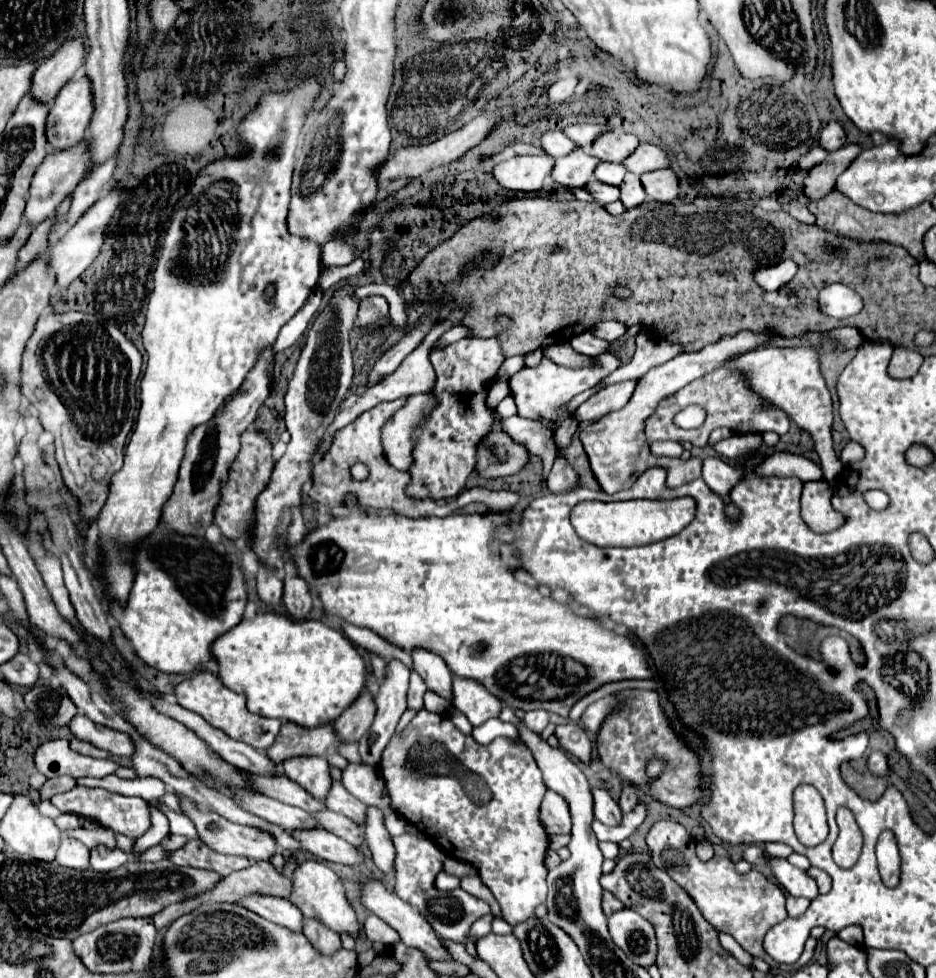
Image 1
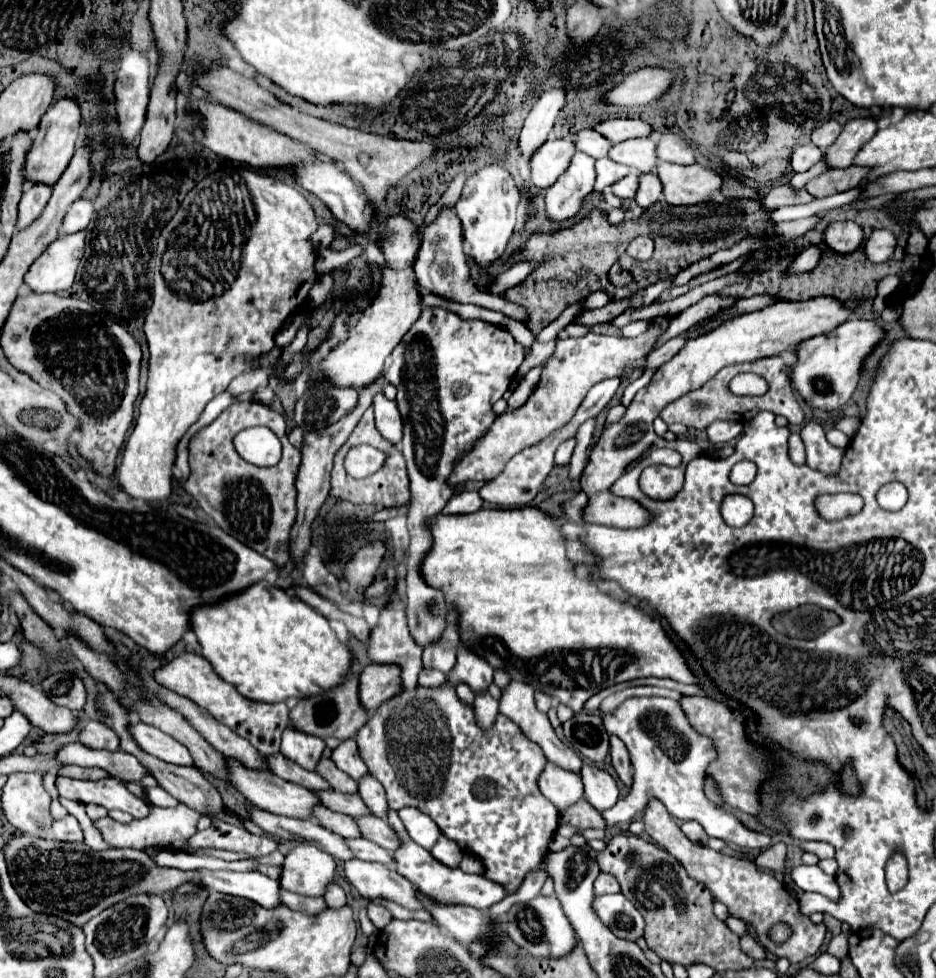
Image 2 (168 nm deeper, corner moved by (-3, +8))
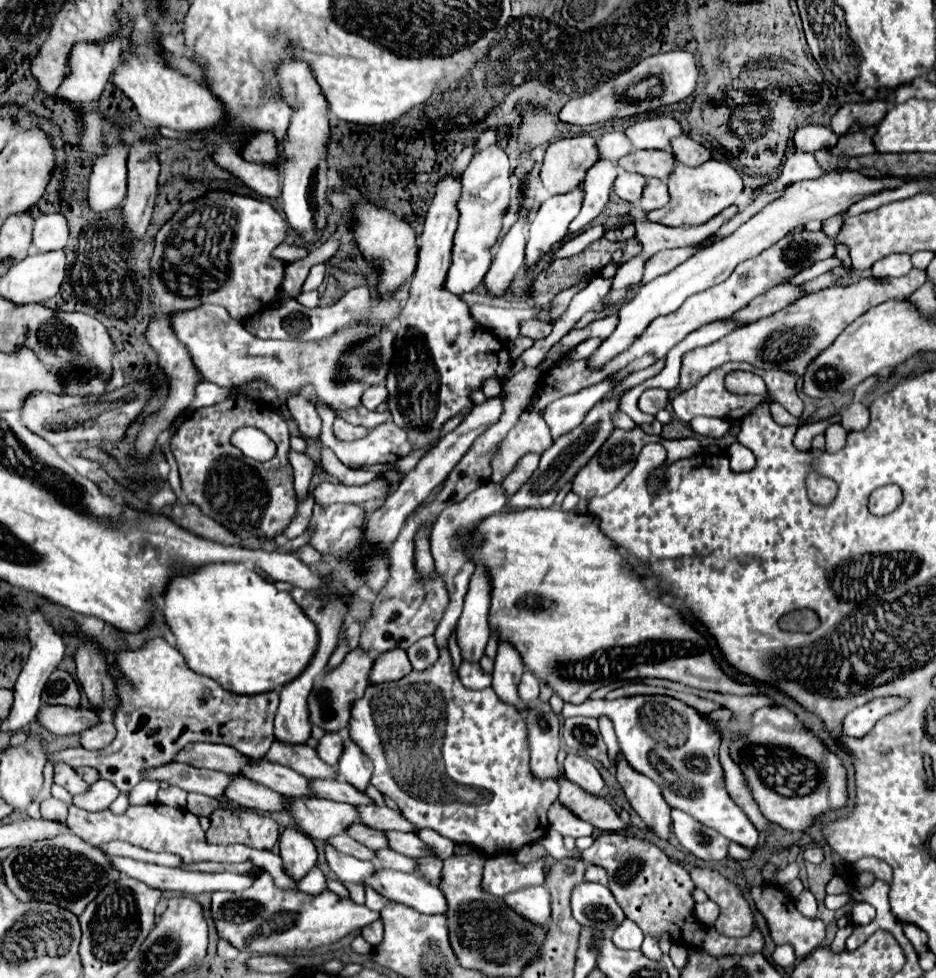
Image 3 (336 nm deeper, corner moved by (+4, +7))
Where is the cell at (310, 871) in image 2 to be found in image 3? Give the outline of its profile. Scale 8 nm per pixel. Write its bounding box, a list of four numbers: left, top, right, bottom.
[280,827,316,879]

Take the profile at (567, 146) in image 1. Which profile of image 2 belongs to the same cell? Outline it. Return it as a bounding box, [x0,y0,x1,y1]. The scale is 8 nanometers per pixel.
[575,128,611,158]

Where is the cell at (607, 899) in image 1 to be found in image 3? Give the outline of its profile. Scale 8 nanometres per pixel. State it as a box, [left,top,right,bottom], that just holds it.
[584,865,608,885]

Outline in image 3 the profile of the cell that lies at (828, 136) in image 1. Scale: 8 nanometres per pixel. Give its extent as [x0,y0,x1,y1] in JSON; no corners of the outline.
[794,125,838,153]

